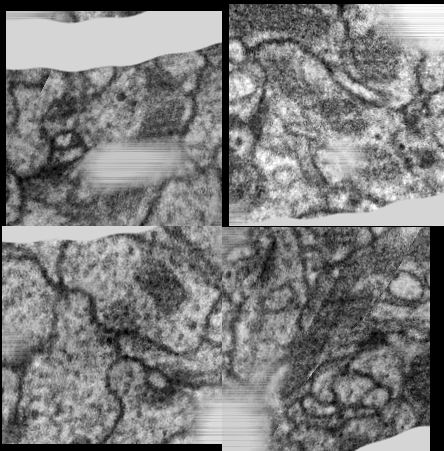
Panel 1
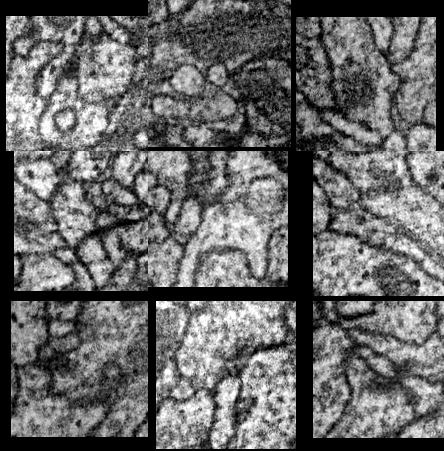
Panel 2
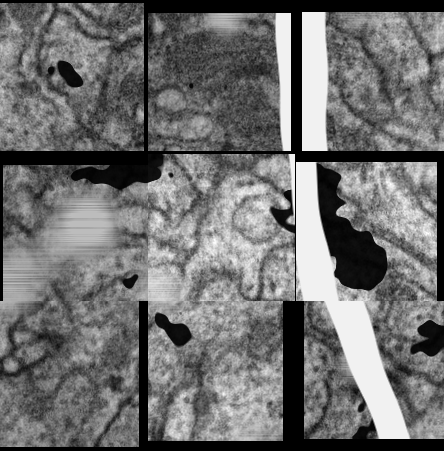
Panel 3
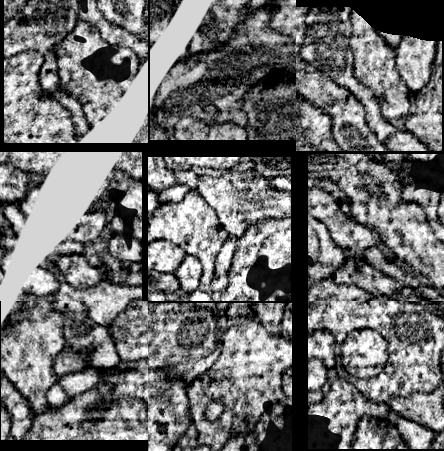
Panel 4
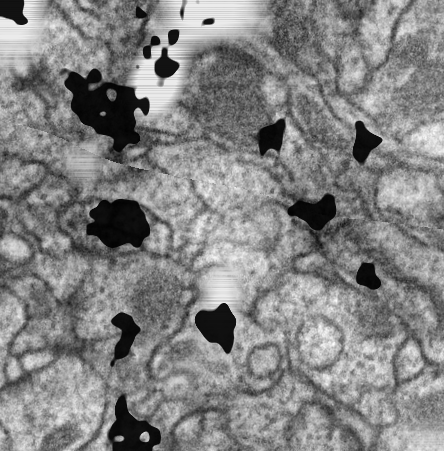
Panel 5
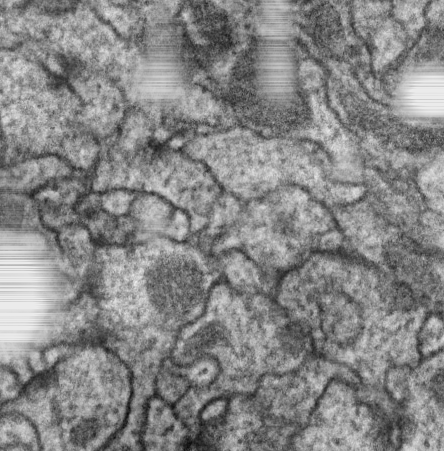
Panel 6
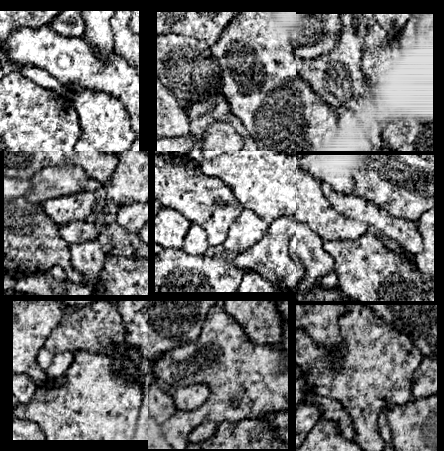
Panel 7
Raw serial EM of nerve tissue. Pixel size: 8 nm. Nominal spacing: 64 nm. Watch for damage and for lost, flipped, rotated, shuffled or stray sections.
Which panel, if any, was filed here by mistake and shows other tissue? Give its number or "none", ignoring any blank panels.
none

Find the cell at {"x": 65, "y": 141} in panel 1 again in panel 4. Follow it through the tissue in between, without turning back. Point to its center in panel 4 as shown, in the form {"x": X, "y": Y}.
{"x": 69, "y": 362}

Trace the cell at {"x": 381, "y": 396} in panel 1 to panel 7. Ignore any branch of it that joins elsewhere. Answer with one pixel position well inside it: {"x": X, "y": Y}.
{"x": 195, "y": 243}

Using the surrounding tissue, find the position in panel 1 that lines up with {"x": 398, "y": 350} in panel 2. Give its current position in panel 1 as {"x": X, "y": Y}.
{"x": 170, "y": 362}

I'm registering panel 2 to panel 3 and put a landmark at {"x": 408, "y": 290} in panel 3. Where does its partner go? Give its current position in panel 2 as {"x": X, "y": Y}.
{"x": 411, "y": 277}

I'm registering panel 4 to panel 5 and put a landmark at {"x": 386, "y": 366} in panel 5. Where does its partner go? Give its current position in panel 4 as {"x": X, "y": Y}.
{"x": 433, "y": 371}

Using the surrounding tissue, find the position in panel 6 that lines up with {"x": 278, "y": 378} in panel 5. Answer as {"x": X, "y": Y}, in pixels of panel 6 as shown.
{"x": 302, "y": 358}

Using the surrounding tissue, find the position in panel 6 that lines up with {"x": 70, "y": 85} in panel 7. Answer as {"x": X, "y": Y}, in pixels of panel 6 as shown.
{"x": 61, "y": 58}

